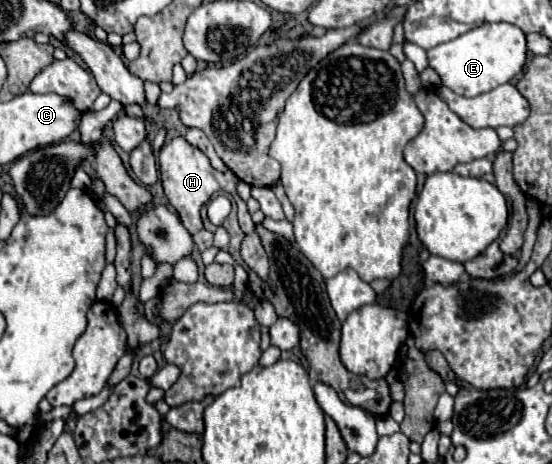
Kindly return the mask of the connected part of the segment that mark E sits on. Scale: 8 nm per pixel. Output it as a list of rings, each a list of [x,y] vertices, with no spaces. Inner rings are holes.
[[[508,22],[474,27],[476,26],[468,26],[468,30],[460,34],[462,36],[428,50],[430,66],[440,74],[442,84],[468,98],[510,82],[516,74],[522,72],[526,64],[526,34],[520,28]]]

